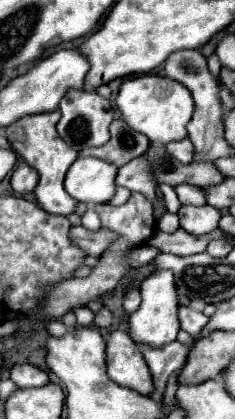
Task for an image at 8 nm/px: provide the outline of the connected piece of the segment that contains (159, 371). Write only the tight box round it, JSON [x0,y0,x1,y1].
[140,342,188,400]

